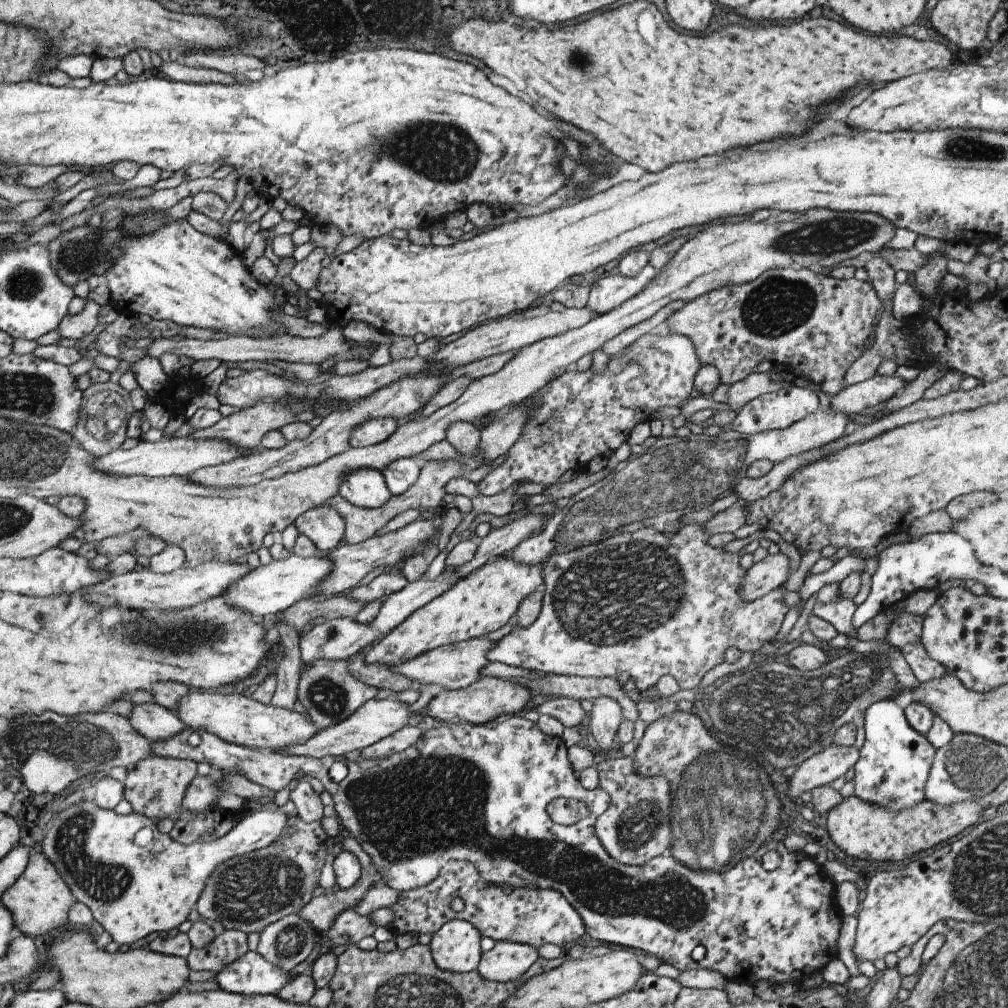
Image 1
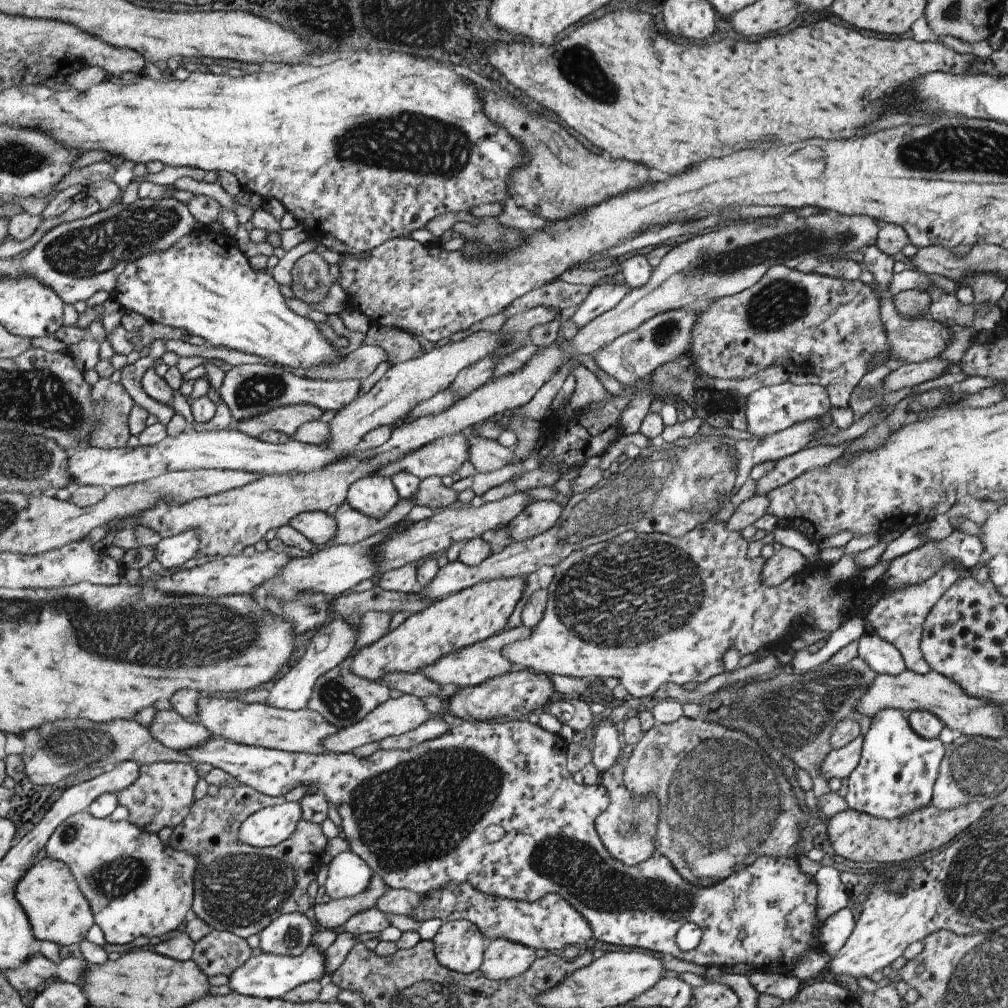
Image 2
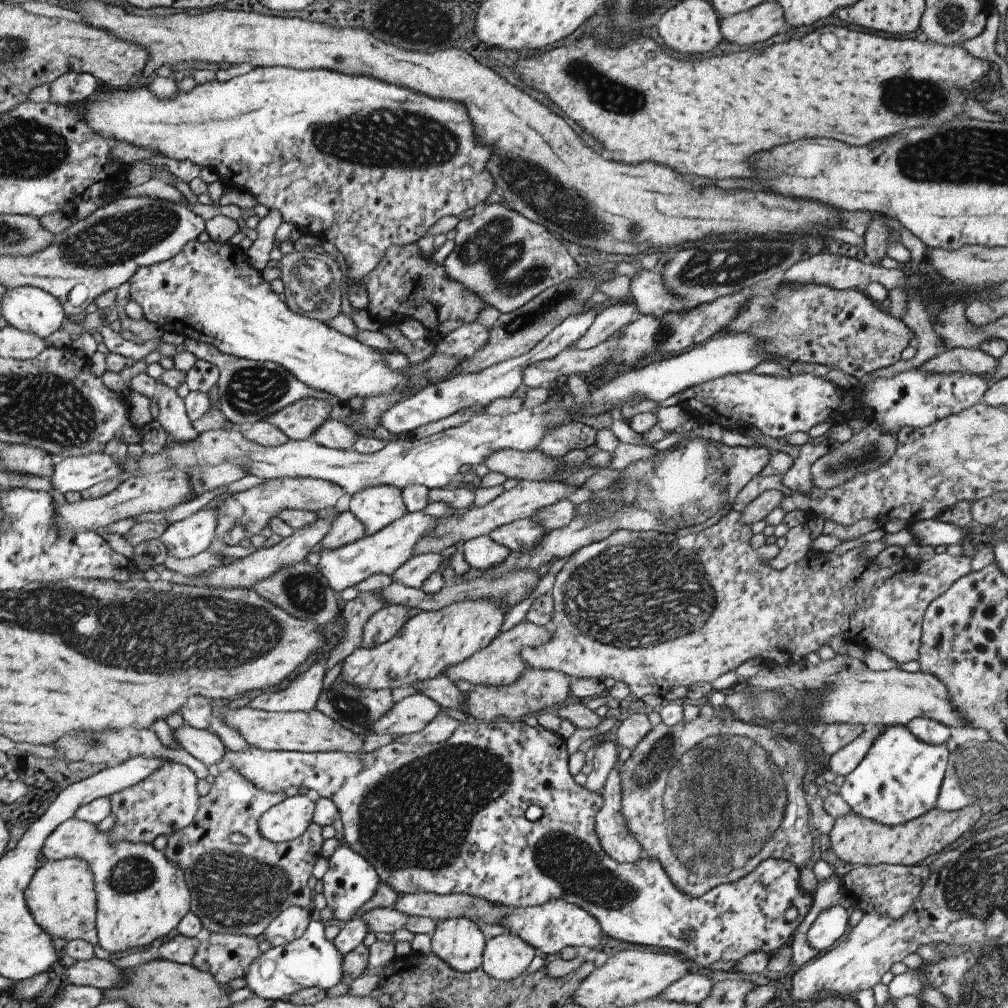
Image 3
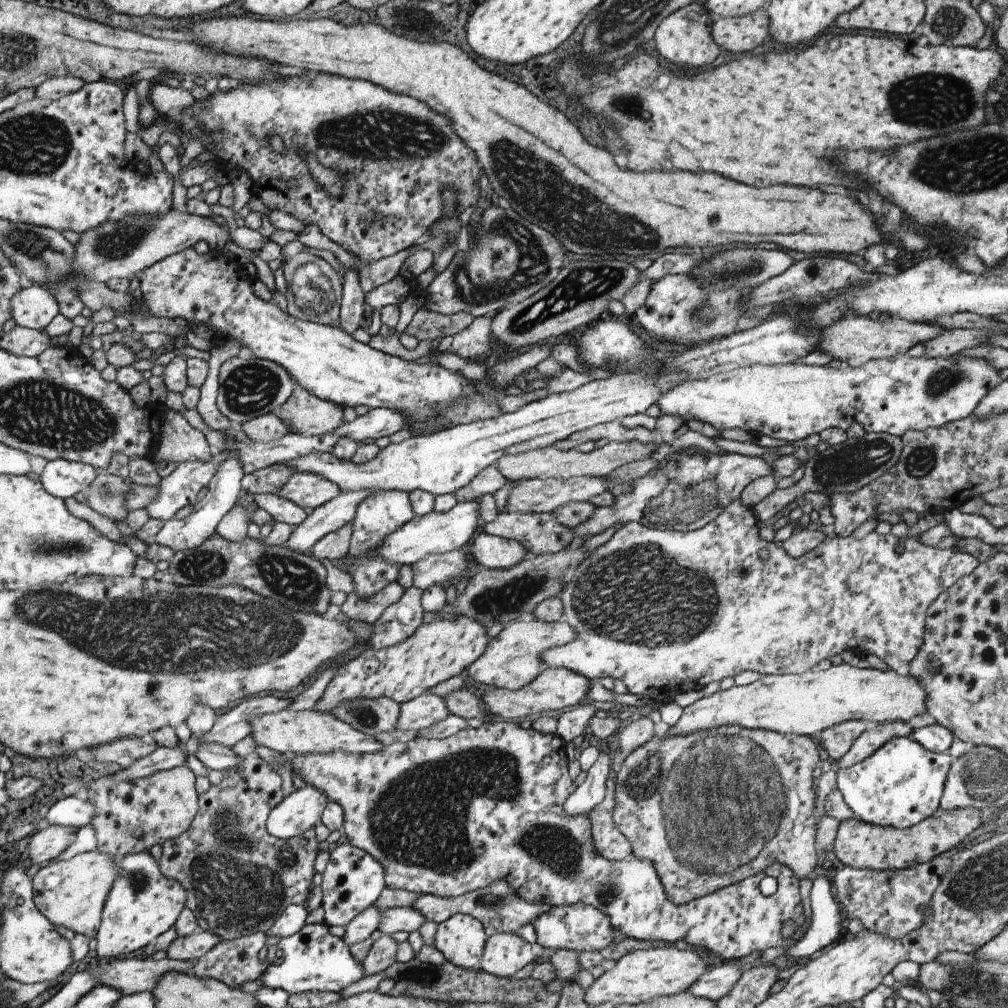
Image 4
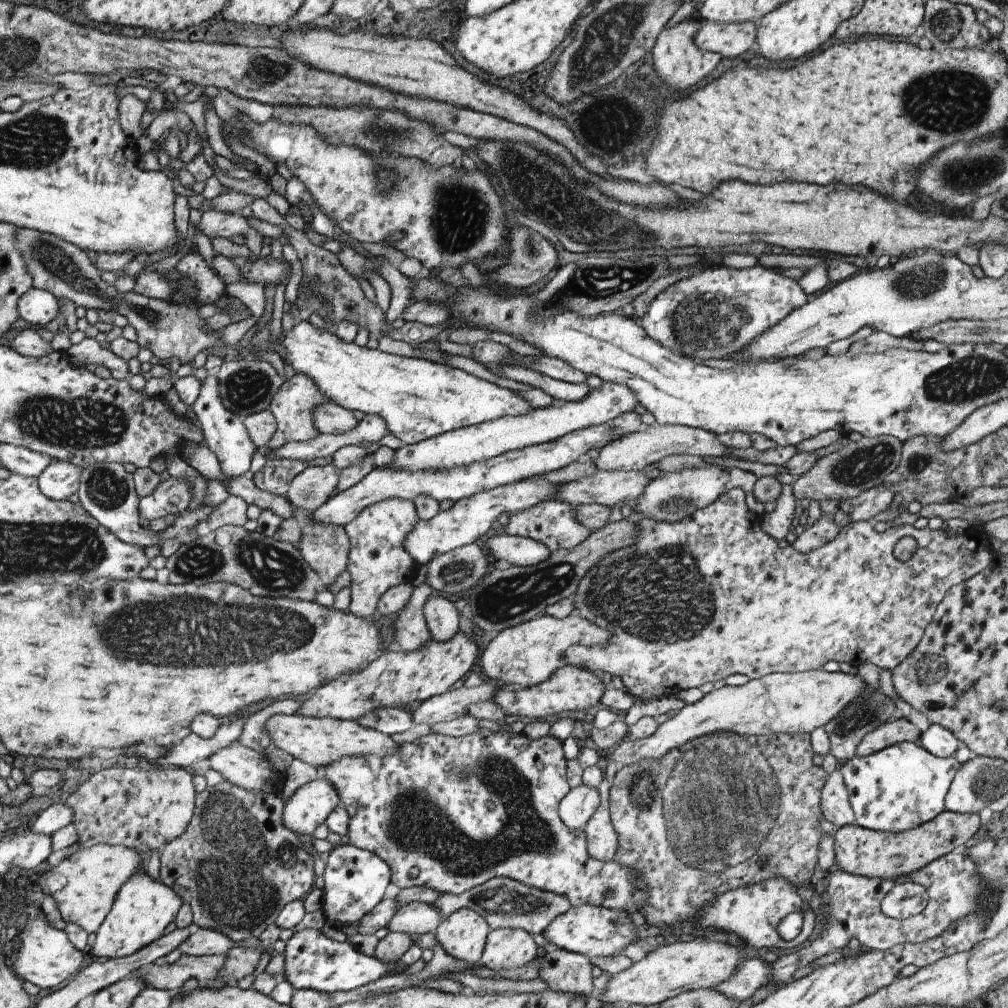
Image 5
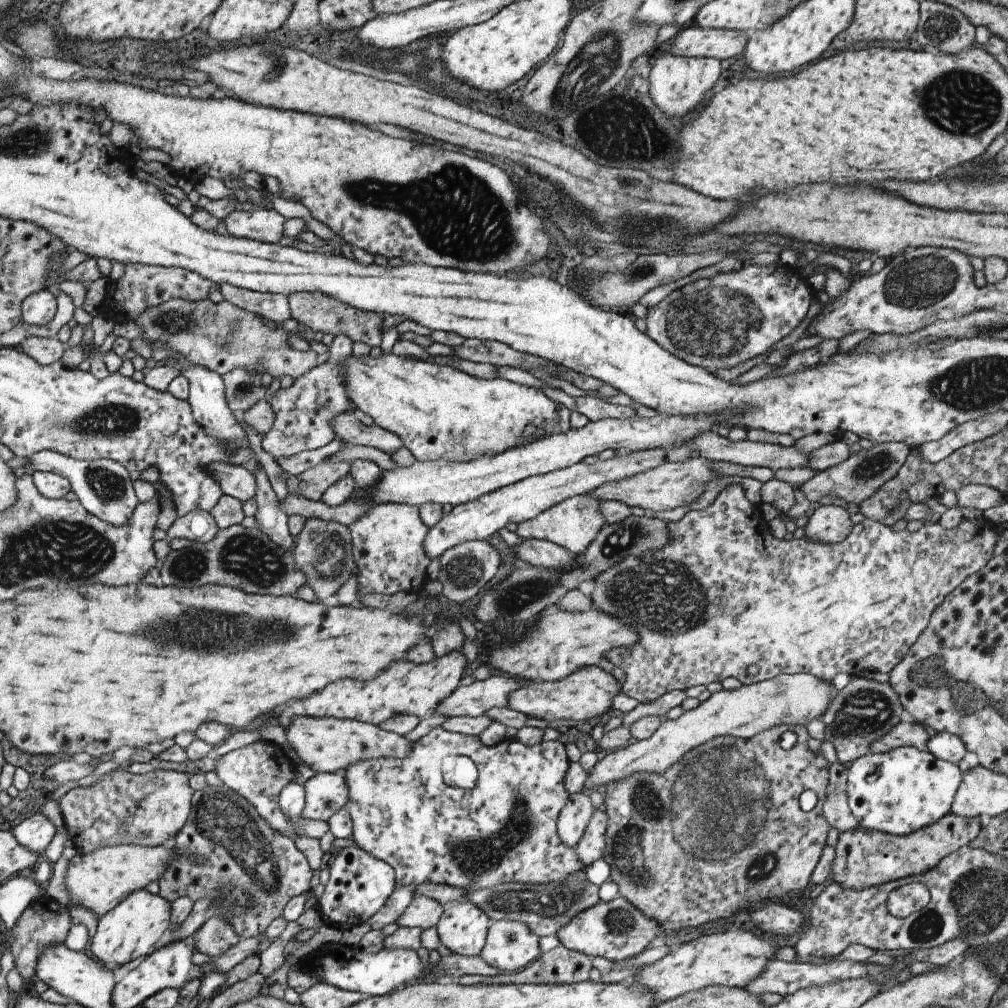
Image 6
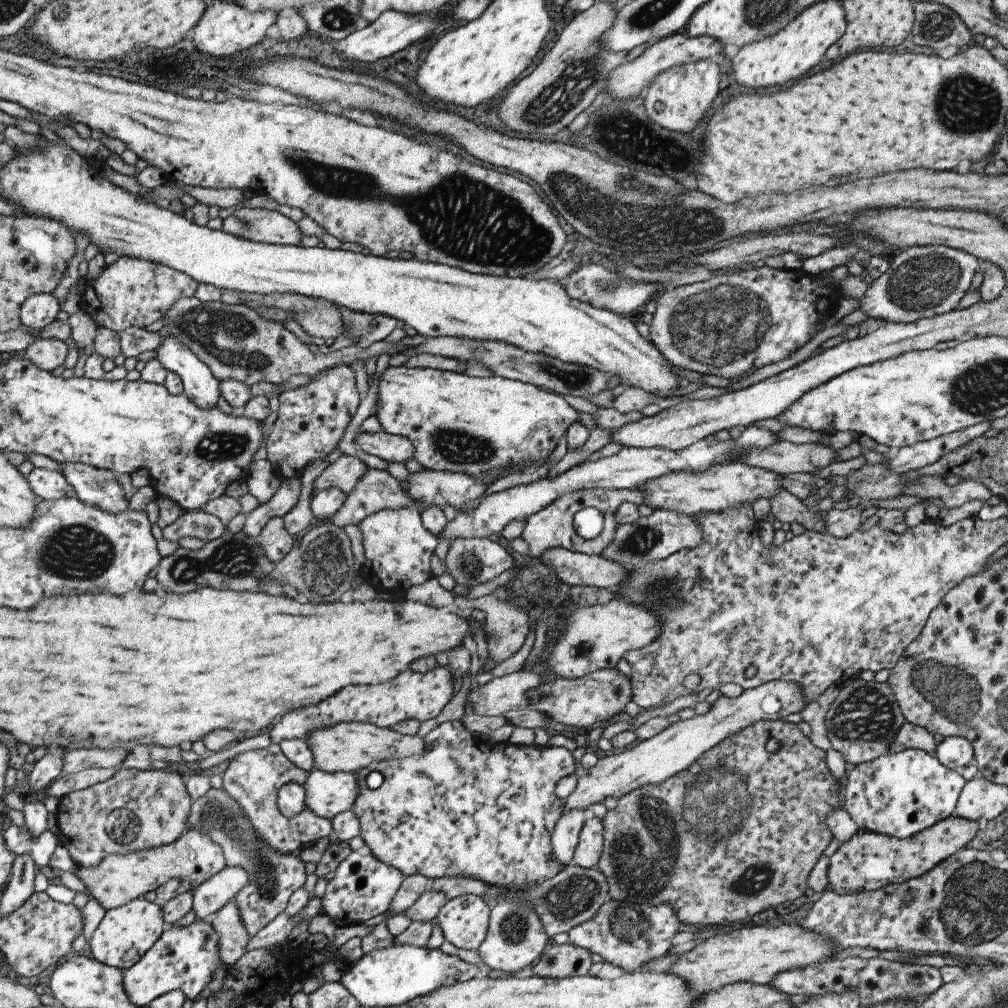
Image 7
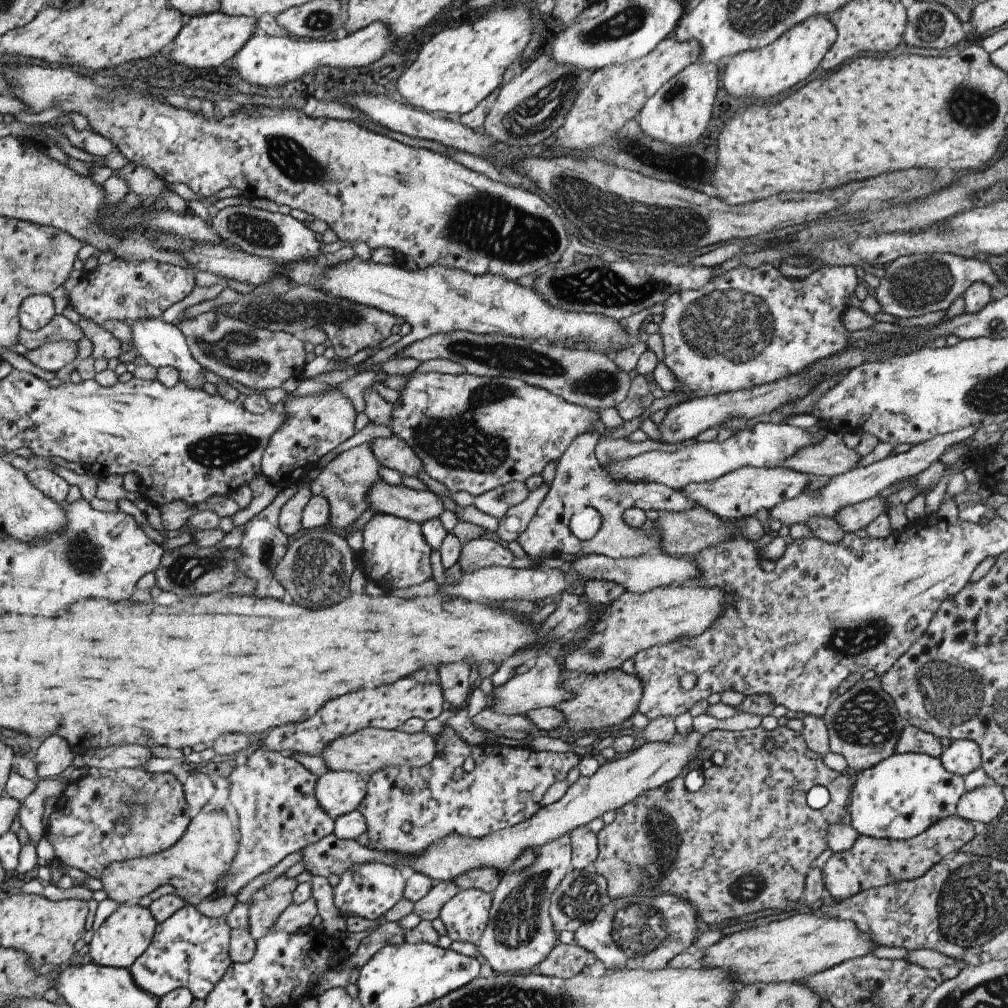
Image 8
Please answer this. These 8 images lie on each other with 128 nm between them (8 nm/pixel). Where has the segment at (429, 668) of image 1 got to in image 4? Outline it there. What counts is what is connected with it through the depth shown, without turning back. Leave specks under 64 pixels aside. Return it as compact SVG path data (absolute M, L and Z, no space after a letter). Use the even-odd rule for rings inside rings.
M537 619L530 622L511 622L498 636L490 639L484 654L469 664L463 675L466 674L478 687L492 685L503 689L522 688L545 668L540 658L542 651L568 644L575 636L575 629L562 621L547 623Z

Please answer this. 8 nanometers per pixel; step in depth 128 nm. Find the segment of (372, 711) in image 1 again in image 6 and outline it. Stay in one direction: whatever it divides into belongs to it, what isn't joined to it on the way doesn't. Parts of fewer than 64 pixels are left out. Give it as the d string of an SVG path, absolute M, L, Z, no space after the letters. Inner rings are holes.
M490 676L481 681L474 681L468 686L459 686L444 700L437 703L435 714L448 717L477 717L484 715L488 709L494 707L506 707L509 696L518 688L516 680L505 676Z

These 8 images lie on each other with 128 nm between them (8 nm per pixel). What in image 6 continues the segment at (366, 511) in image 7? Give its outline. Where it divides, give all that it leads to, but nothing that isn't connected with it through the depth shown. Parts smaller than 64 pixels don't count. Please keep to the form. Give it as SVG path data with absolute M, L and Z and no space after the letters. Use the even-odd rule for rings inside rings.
M354 459L350 463L350 474L355 480L355 490L346 502L335 507L320 501L309 501L302 495L292 495L289 491L282 508L287 516L316 517L326 522L339 522L350 526L359 516L362 516L374 504L369 498L369 492L379 481L383 470L372 460Z

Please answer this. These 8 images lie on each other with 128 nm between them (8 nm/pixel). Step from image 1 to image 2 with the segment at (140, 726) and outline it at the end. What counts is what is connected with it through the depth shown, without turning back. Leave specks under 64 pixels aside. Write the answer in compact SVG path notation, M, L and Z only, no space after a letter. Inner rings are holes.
M174 709L156 711L154 722L146 728L166 748L179 751L193 746L200 747L212 737L205 726L194 720L185 719Z

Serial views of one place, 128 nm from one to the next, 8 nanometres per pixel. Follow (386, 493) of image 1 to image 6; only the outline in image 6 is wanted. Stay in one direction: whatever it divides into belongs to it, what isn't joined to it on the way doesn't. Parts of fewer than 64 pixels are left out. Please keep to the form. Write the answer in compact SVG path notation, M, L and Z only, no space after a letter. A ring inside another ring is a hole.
M380 503L347 527L351 534L360 594L353 606L362 607L362 598L370 594L391 595L398 591L423 593L428 579L426 567L431 560L423 549L429 528L420 518L419 507L406 503Z

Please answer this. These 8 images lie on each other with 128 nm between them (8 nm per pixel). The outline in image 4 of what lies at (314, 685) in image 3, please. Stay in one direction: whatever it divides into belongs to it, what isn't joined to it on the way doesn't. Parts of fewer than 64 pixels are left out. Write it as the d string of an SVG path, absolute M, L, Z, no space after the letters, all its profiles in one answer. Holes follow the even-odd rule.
M256 695L250 700L244 700L221 715L209 732L200 737L198 745L200 743L220 743L227 747L233 747L251 734L251 726L247 720L250 715L256 716L288 709L292 700L294 699L276 698L270 695Z

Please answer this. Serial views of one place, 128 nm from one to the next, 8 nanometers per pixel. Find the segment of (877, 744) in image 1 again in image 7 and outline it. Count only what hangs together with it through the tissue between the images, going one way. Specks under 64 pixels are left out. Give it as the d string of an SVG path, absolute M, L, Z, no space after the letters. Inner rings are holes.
M906 749L857 764L844 778L842 804L860 831L905 839L952 816L966 781L957 770L940 764L935 755Z

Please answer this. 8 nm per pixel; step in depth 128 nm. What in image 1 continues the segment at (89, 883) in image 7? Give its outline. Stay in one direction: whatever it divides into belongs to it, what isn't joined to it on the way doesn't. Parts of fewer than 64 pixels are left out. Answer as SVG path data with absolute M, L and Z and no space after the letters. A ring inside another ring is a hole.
M33 852L16 882L1 894L1 901L13 916L16 932L40 941L71 926L67 922L68 909L76 900L56 867L42 853Z

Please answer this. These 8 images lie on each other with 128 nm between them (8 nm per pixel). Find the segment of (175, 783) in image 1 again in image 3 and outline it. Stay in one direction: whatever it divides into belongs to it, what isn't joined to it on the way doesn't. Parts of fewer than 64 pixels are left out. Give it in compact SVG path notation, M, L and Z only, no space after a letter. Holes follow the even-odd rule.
M166 761L138 784L110 795L108 798L111 800L111 812L116 814L117 824L108 831L109 837L114 841L124 839L131 843L152 843L160 834L171 835L187 827L193 822L199 807L201 796L197 789L198 780L188 766Z

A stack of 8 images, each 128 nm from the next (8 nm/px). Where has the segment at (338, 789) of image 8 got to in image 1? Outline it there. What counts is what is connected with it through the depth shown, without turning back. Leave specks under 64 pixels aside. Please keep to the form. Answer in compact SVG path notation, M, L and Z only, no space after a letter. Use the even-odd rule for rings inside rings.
M84 799L56 813L52 828L43 838L42 853L56 867L75 900L86 904L94 920L112 936L113 941L127 949L148 934L159 932L165 936L169 930L180 926L195 908L206 881L218 865L233 856L269 847L281 835L289 818L281 808L248 814L223 837L185 845L160 832L156 820L134 811L118 814L114 809L103 809L94 801Z

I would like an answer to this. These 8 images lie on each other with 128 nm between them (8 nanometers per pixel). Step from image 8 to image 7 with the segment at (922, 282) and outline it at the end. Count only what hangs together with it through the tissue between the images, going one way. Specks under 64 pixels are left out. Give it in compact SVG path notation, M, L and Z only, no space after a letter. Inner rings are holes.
M946 245L908 247L893 254L888 270L870 282L864 296L859 298L859 309L886 323L904 324L954 311L982 265L969 252Z

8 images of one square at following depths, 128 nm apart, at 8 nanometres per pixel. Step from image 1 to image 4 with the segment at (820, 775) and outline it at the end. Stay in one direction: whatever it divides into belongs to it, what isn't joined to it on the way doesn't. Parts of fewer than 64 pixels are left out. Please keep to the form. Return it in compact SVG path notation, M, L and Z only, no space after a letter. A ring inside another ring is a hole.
M886 721L872 725L858 736L850 750L836 761L836 769L847 769L862 762L886 741L894 737L910 737L913 730L909 723L902 721Z

